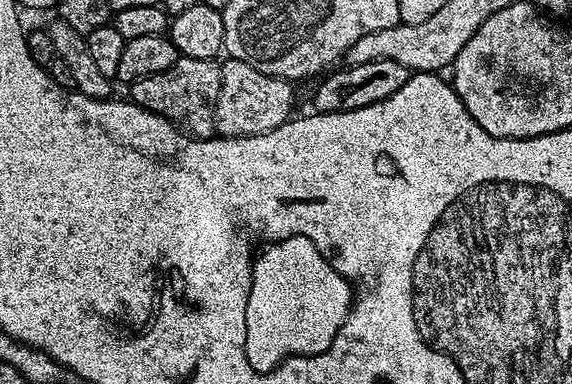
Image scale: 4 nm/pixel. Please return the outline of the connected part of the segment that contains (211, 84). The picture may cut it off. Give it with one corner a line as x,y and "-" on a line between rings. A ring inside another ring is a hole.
181,56
168,68
168,72
156,72
156,76
144,76
144,80
129,83
129,101
135,102
153,114
164,116
184,134
192,138
213,138
216,131
216,100
220,100
221,65
215,59
196,60

